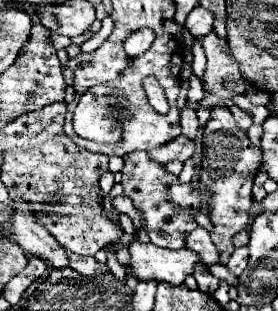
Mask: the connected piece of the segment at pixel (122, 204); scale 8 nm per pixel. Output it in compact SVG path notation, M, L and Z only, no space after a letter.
M122 194L113 200L113 205L119 212L124 213L131 218L136 233L138 233L141 226L140 216L133 206L131 199Z

